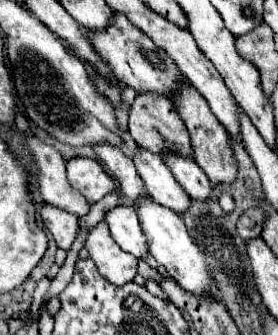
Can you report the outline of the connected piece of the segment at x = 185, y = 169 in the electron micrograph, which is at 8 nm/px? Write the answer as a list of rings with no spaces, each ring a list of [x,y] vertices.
[[[167,152],[167,154],[163,154],[163,160],[171,168],[175,180],[183,186],[183,190],[193,200],[209,202],[211,192],[213,192],[213,186],[211,186],[209,178],[205,176],[205,172],[191,158],[181,158],[179,154]]]

